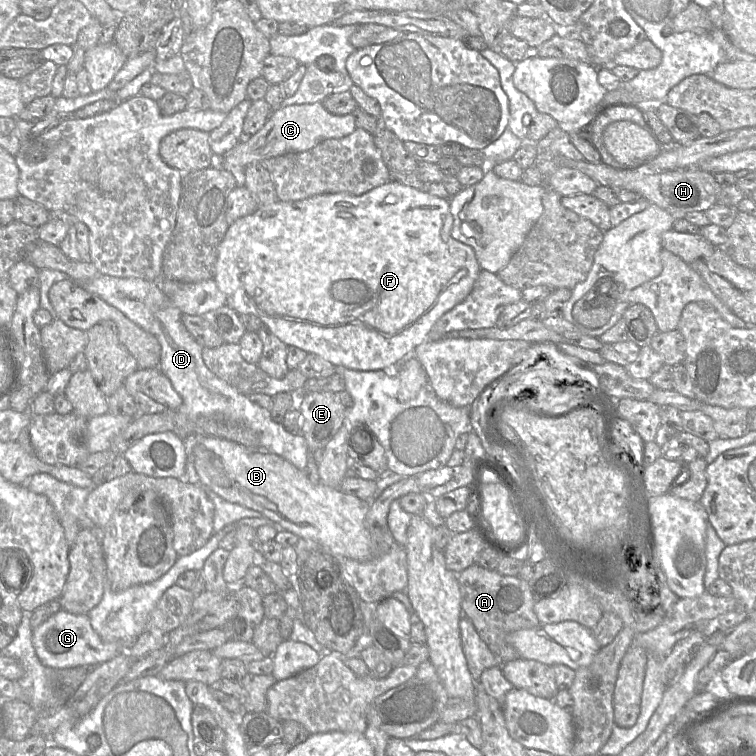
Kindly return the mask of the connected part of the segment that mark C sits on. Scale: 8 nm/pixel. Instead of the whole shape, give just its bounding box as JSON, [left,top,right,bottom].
[216,102,355,170]

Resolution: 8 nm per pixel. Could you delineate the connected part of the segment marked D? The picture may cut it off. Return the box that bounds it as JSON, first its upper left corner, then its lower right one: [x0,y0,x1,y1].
[82,274,309,471]

